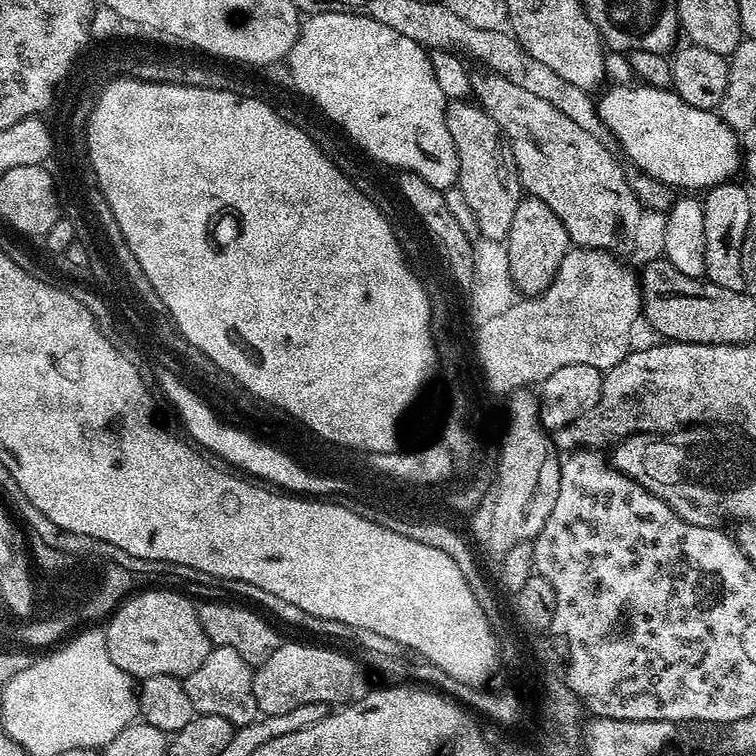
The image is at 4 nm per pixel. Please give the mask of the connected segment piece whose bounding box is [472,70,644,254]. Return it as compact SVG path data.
M473 71L472 96L498 122L508 139L521 189L546 202L558 214L575 247L613 254L619 253L619 248L629 247L635 232L642 228L642 202L636 197L629 173L624 173L623 166L612 157L611 150L599 140L597 133L582 130L562 110L554 110L550 102L530 94L530 90L510 82L510 78L502 78L497 72Z

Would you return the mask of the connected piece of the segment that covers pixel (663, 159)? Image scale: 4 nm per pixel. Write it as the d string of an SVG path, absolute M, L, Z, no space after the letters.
M632 84L605 87L598 96L598 111L601 125L616 135L636 170L669 189L684 188L680 190L707 190L731 181L732 175L741 171L742 147L736 141L737 133L715 111L698 110L667 88Z

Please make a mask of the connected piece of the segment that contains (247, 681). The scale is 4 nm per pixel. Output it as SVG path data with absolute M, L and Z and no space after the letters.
M213 646L210 654L206 654L206 662L194 670L194 674L183 677L186 698L190 698L193 713L201 716L217 716L226 718L233 726L248 724L257 719L258 709L252 685L253 665L238 654L238 650L230 650L230 646Z

